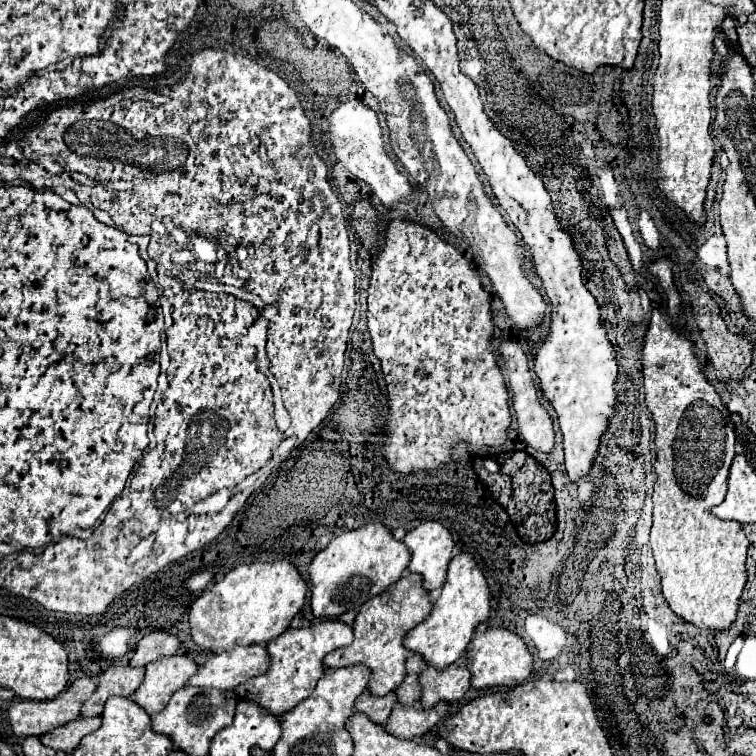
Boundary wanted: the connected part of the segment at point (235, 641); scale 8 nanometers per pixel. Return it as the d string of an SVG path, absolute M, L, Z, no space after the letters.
M288 560L276 562L252 562L230 570L212 590L204 590L202 596L190 608L190 634L192 640L212 652L232 650L234 646L266 644L280 636L300 612L306 602L308 584L300 576L298 568Z

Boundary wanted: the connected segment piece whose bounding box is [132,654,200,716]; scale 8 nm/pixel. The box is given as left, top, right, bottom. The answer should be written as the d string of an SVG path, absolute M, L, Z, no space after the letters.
M180 654L150 662L146 666L146 678L132 698L136 698L136 702L140 702L150 716L154 716L164 710L176 690L188 684L198 668L200 666L192 658Z

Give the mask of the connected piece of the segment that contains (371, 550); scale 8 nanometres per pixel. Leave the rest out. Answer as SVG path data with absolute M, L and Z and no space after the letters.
M368 522L356 530L336 536L310 564L310 590L314 616L336 618L346 610L360 608L372 596L398 582L408 568L408 548L392 536L382 522Z

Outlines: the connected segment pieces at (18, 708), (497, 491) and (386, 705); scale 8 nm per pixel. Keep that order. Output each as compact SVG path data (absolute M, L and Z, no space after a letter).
M82 676L78 680L74 680L66 692L58 694L52 700L44 700L44 702L36 702L36 700L18 700L10 706L8 714L10 714L10 724L16 736L38 736L38 734L46 734L56 726L62 726L70 720L76 720L80 716L80 708L82 704L94 694L96 690L96 682L90 676Z
M504 452L500 456L500 472L476 472L484 482L486 490L504 506L510 520L514 522L518 534L524 542L534 544L548 540L556 530L556 506L554 506L554 486L550 482L548 470L534 460L528 452Z
M362 692L358 696L358 700L356 700L356 710L358 712L364 712L376 724L384 724L388 720L388 714L392 712L392 708L396 704L398 704L396 702L396 692L386 694L386 696L380 696L380 698L376 698L374 694Z

